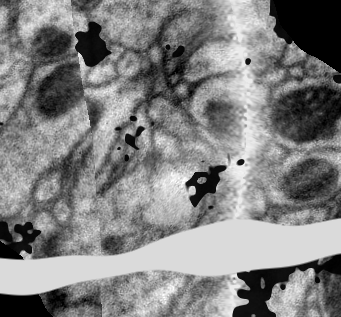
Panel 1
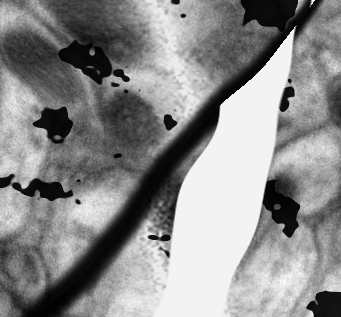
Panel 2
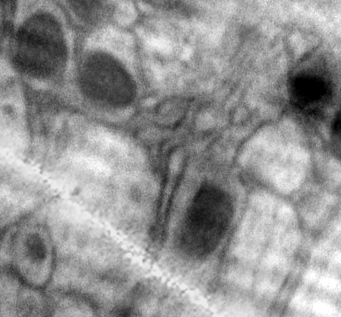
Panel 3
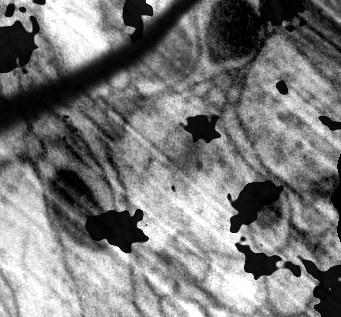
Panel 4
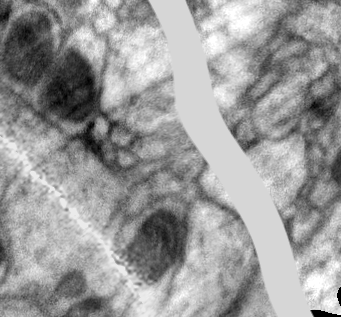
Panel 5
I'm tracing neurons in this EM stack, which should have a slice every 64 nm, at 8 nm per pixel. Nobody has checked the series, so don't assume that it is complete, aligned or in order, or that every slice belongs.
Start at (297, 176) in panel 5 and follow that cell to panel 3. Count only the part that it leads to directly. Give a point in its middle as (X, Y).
(278, 156)

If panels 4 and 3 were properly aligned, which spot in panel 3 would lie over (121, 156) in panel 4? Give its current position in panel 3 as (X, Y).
(154, 175)

